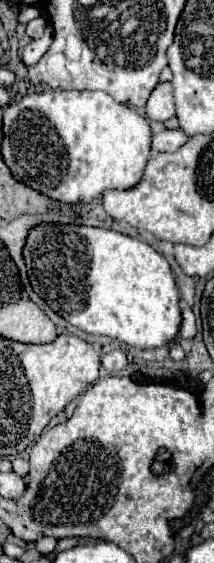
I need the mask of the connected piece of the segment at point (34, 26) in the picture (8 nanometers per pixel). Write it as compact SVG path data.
M40 16L40 18L34 18L34 20L28 22L26 34L28 34L32 40L38 40L38 38L44 34L44 28L46 28L46 20Z

